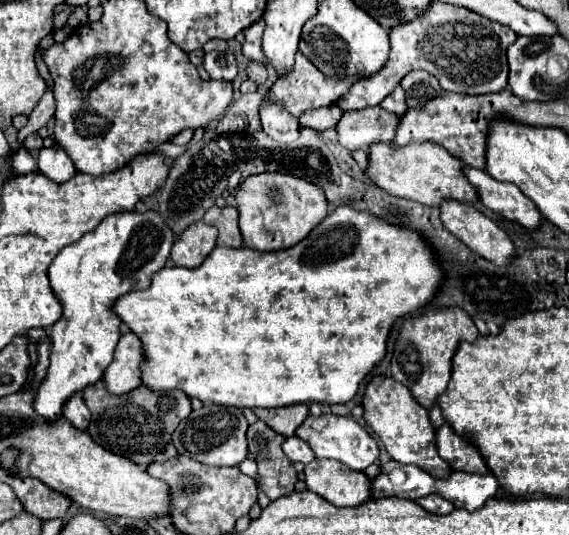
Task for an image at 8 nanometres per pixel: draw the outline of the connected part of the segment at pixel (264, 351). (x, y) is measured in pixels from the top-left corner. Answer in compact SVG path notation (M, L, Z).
M349 204L337 206L319 226L315 226L305 240L299 244L277 250L277 252L255 252L251 248L221 248L217 246L199 268L161 268L153 274L153 282L147 290L135 290L121 296L115 304L115 314L141 338L145 360L141 366L143 384L151 390L183 390L189 398L199 398L201 402L213 402L221 406L235 408L281 408L291 404L311 404L311 402L327 402L327 404L343 404L353 400L357 394L357 386L363 378L385 358L387 338L391 326L397 318L411 314L425 304L429 304L443 286L443 268L437 252L425 240L423 234L415 230L401 228L397 224L389 224L369 212L353 210Z

